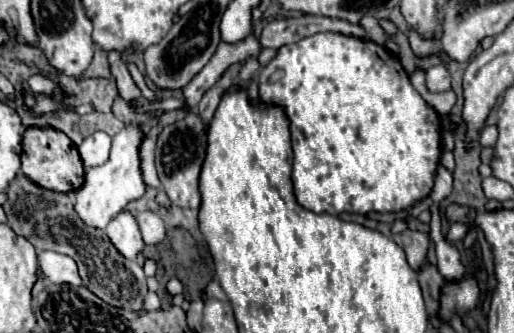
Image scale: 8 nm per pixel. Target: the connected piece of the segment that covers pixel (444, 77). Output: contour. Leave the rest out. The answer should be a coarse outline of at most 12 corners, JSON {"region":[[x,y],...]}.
{"region":[[444,66],[426,70],[430,92],[450,90],[450,76]]}

